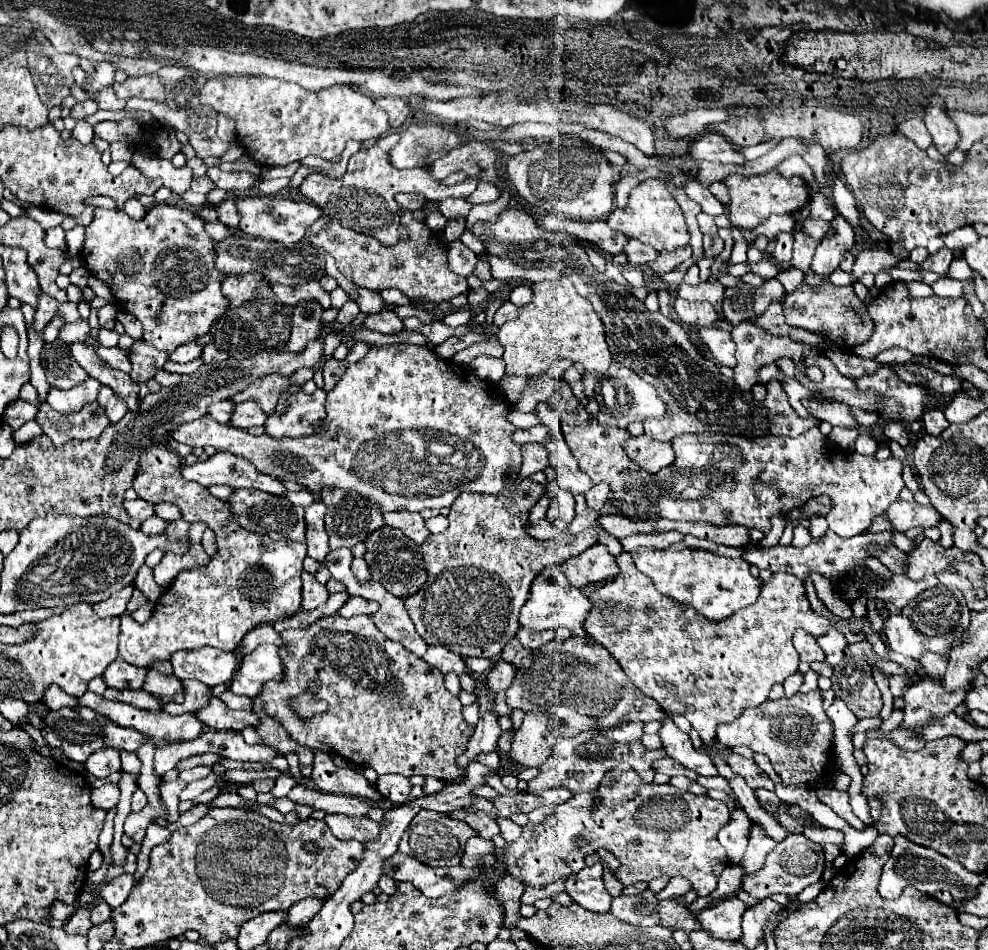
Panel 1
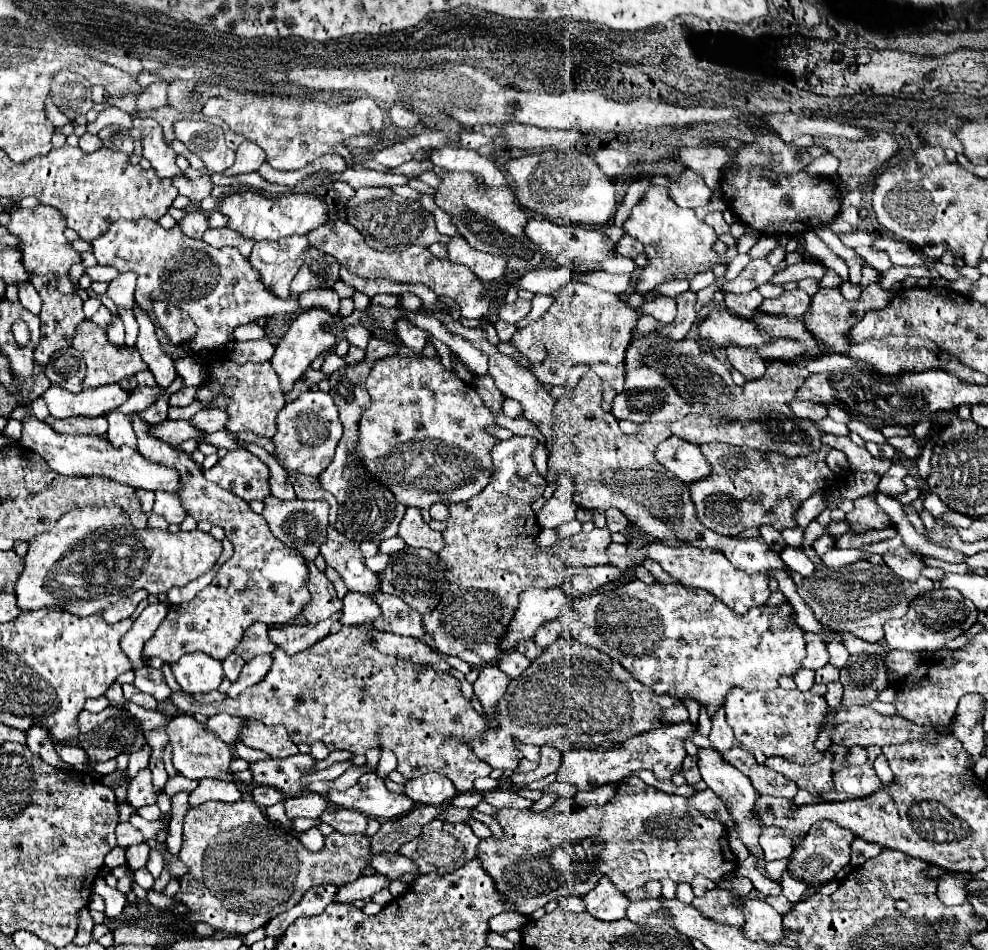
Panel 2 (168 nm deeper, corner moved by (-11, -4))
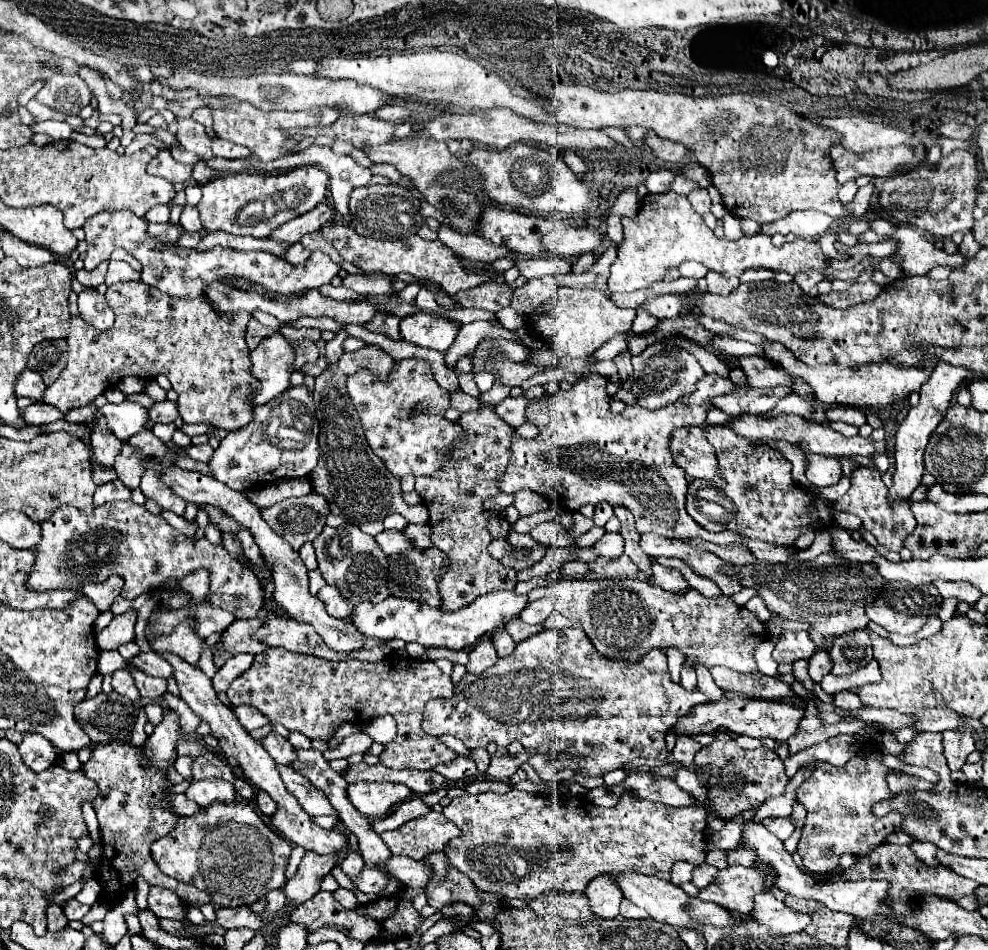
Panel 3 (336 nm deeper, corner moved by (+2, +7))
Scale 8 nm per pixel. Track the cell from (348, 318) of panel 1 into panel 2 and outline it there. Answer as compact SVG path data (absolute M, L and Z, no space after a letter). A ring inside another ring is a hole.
M348 326L346 340L356 348L366 348L368 340L370 340L370 332L364 326Z

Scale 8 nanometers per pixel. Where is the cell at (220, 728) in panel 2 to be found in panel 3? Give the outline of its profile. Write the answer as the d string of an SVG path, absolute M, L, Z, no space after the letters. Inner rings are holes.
M239 705L239 707L233 707L233 713L235 713L235 717L239 719L239 723L243 725L243 729L245 731L253 731L253 729L257 729L257 727L265 727L265 725L269 725L269 719L267 717L263 717L255 707L251 707L251 705Z

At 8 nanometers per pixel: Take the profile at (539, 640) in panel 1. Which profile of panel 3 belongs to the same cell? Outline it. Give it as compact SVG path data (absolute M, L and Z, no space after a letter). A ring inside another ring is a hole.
M537 599L537 601L531 601L523 611L521 611L521 619L525 623L531 623L531 625L539 625L543 623L549 615L553 613L553 603L549 599Z

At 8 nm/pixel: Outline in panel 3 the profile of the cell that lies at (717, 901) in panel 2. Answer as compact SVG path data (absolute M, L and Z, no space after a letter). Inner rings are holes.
M725 867L699 891L701 901L713 901L725 909L749 915L753 895L765 891L765 873L759 867Z

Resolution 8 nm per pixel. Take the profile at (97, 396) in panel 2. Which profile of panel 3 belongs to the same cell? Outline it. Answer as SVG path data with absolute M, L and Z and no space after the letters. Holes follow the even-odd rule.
M23 371L23 375L19 377L19 383L15 385L15 393L19 397L31 397L35 401L43 401L45 395L45 383L43 377L37 371Z

